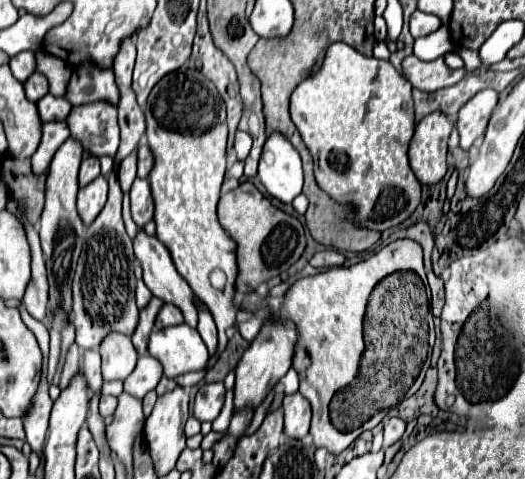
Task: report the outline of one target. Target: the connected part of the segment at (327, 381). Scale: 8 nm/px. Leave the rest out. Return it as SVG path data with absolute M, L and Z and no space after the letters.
M396 240L384 246L378 254L368 260L362 260L354 266L338 266L323 270L320 274L306 276L294 282L280 308L272 310L268 320L292 320L296 326L296 346L292 368L300 376L300 394L312 404L312 426L310 434L314 438L314 446L328 448L332 454L340 454L348 448L362 432L336 432L332 422L328 420L328 400L336 388L342 388L352 382L358 370L360 354L364 350L362 340L362 320L368 304L368 296L374 286L388 274L398 270L412 270L422 280L426 280L424 264L422 264L422 248L414 240Z

